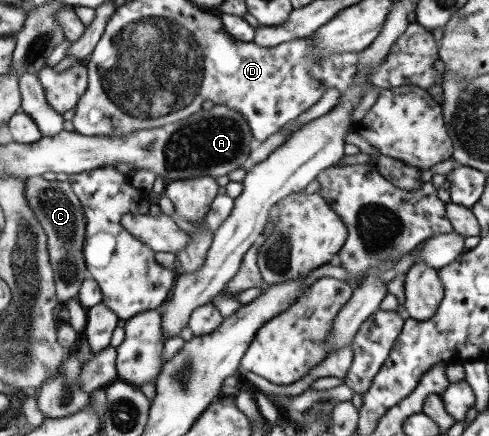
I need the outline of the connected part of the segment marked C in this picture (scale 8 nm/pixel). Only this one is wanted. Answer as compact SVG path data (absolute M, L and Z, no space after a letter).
M41 176L26 178L26 203L34 212L40 228L46 234L46 250L49 263L53 269L56 300L68 301L76 297L82 281L88 277L87 268L82 254L85 241L85 220L83 210L68 184L68 192L60 188L62 182L56 180L43 180Z

